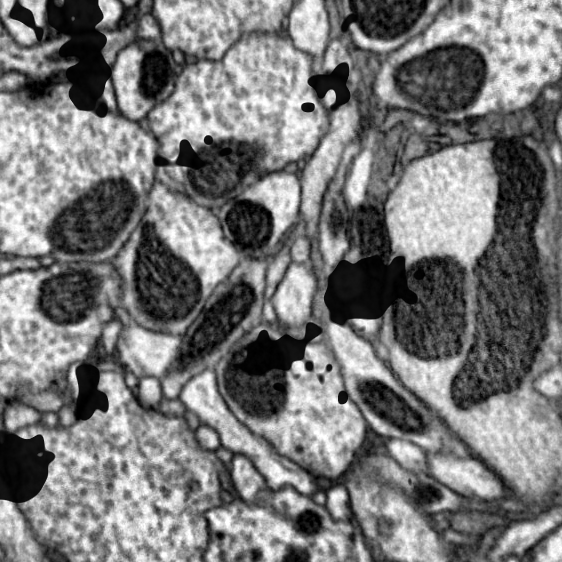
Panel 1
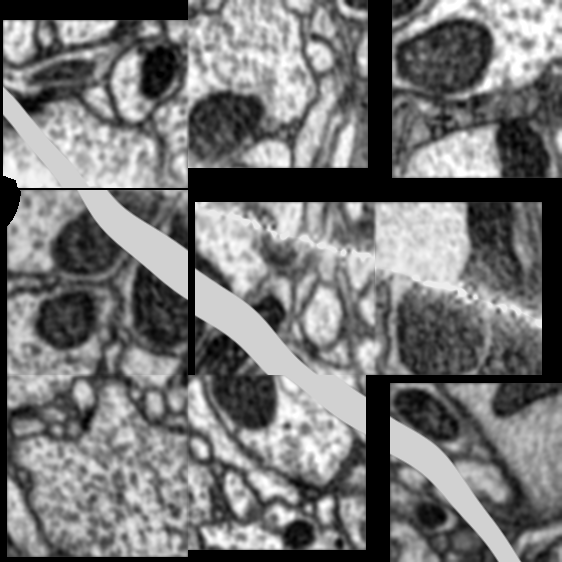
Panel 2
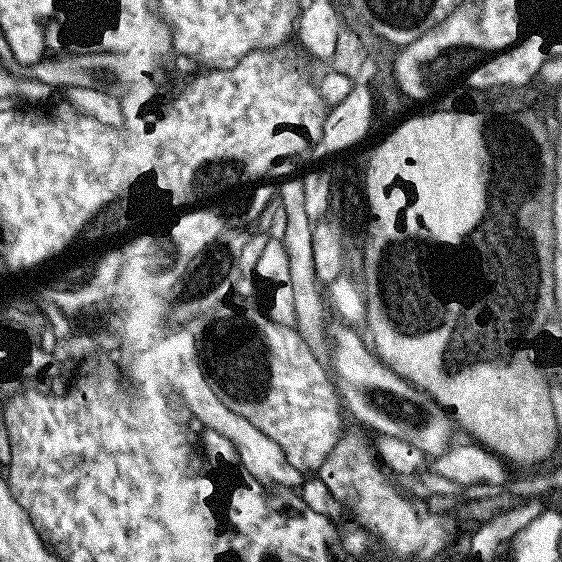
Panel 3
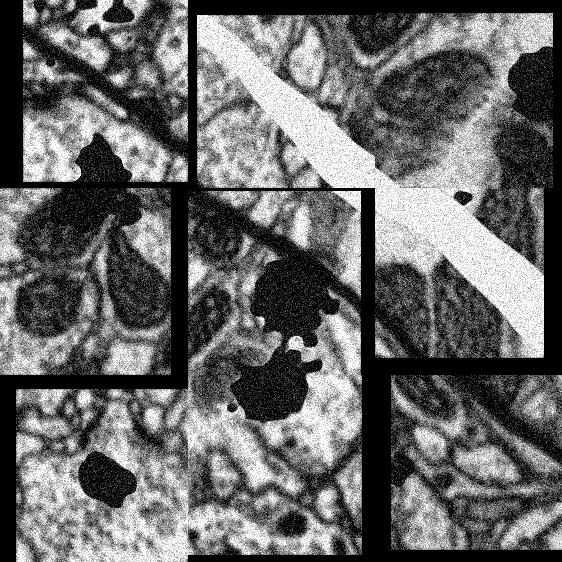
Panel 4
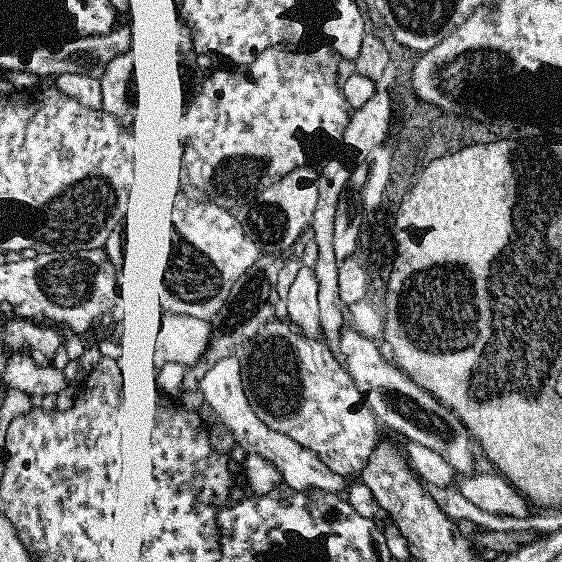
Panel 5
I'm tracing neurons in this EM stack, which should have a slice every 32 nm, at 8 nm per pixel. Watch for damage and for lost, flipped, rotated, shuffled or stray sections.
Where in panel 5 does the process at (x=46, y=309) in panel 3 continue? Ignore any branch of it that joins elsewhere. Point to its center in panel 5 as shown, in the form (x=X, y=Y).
(x=75, y=347)

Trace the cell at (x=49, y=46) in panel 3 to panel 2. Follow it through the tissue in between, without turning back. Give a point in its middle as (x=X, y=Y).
(x=46, y=36)

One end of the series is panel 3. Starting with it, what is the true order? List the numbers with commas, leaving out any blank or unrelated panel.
3, 5, 4, 1, 2

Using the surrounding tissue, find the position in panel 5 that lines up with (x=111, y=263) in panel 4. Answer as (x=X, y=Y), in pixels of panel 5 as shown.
(x=122, y=248)

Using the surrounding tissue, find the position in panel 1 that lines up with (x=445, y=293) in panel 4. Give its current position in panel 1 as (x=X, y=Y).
(x=485, y=283)

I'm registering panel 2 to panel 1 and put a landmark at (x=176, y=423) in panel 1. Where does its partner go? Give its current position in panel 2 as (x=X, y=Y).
(x=182, y=439)

